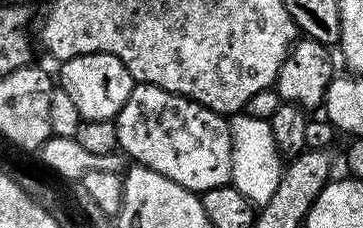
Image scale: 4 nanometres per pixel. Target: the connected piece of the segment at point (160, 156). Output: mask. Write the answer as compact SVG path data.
M137 84L134 85L131 96L127 96L127 104L119 108L115 121L119 132L117 145L120 153L136 165L151 168L159 172L159 176L167 176L167 180L175 180L175 184L194 192L232 183L232 134L230 119L226 115L216 114L195 100L172 94L158 86Z

